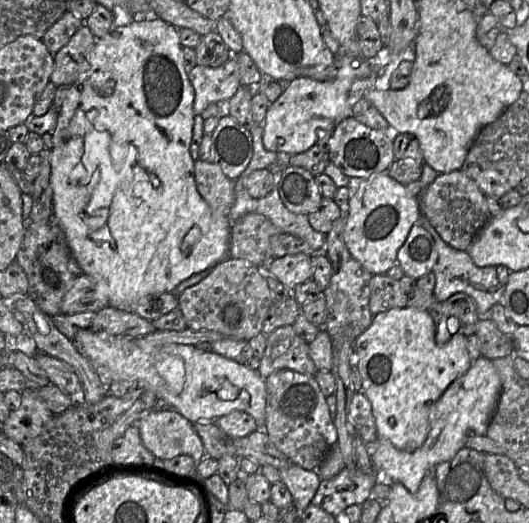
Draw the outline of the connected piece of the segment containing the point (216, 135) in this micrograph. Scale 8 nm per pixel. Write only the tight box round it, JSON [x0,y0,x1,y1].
[211,115,253,180]

